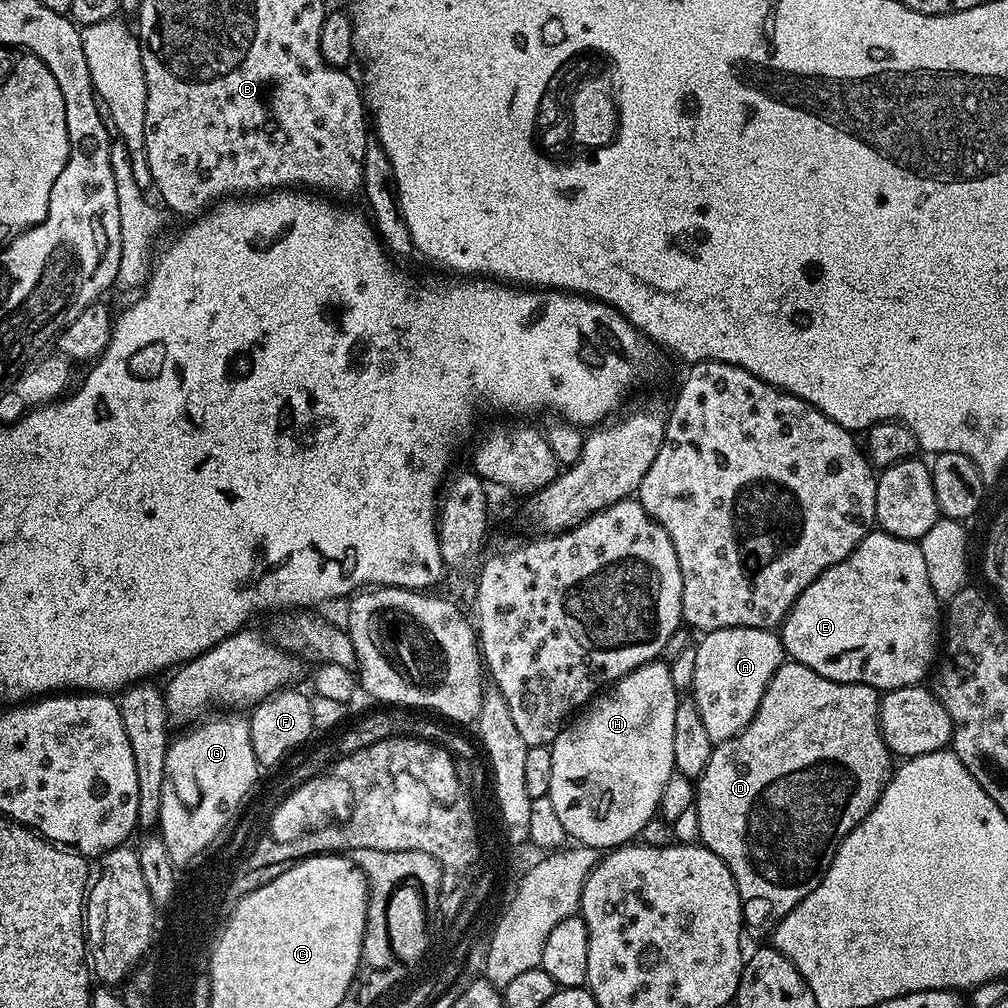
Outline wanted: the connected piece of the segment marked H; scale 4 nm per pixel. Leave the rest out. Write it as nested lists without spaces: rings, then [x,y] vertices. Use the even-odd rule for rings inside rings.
[[[663,662],[643,664],[641,668],[636,668],[630,674],[626,674],[607,690],[601,691],[599,694],[593,696],[580,709],[575,719],[552,739],[550,747],[552,749],[554,763],[552,763],[550,769],[550,790],[547,796],[551,802],[554,802],[555,813],[558,814],[559,821],[562,822],[562,826],[565,828],[567,835],[577,845],[584,845],[599,850],[611,850],[621,847],[629,842],[635,841],[641,835],[643,827],[657,815],[660,807],[660,799],[662,798],[662,790],[665,789],[666,784],[670,781],[676,767],[676,763],[674,762],[674,710],[676,709],[677,699],[678,690],[672,681],[671,667]]]

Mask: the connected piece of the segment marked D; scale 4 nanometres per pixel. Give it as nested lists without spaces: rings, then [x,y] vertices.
[[[785,662],[770,678],[766,686],[766,694],[762,694],[762,702],[754,714],[754,718],[738,735],[726,742],[715,745],[710,754],[710,762],[706,770],[695,781],[695,805],[694,817],[696,816],[696,828],[700,831],[699,843],[703,844],[730,870],[734,882],[738,886],[740,903],[744,905],[744,923],[756,932],[767,933],[776,927],[776,923],[806,894],[810,894],[822,882],[830,862],[836,857],[838,846],[866,818],[866,814],[872,812],[872,808],[878,802],[878,798],[884,793],[888,784],[888,777],[894,771],[894,757],[888,751],[886,742],[880,733],[880,698],[881,693],[875,688],[865,684],[839,684],[830,678],[822,678],[814,670],[795,662]]]

